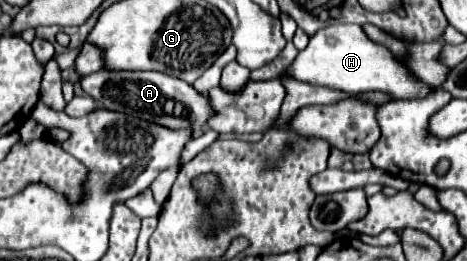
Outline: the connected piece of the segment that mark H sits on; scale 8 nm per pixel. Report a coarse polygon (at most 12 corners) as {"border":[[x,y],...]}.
{"border":[[359,25],[323,27],[283,73],[349,93],[417,99],[407,75]]}

